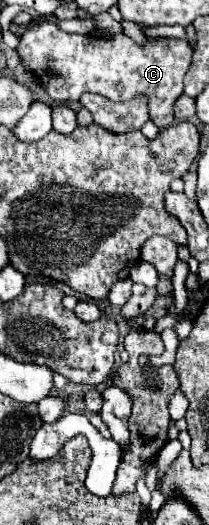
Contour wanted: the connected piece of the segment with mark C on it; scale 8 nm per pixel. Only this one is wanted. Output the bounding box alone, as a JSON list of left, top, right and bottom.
[17,23,191,127]

